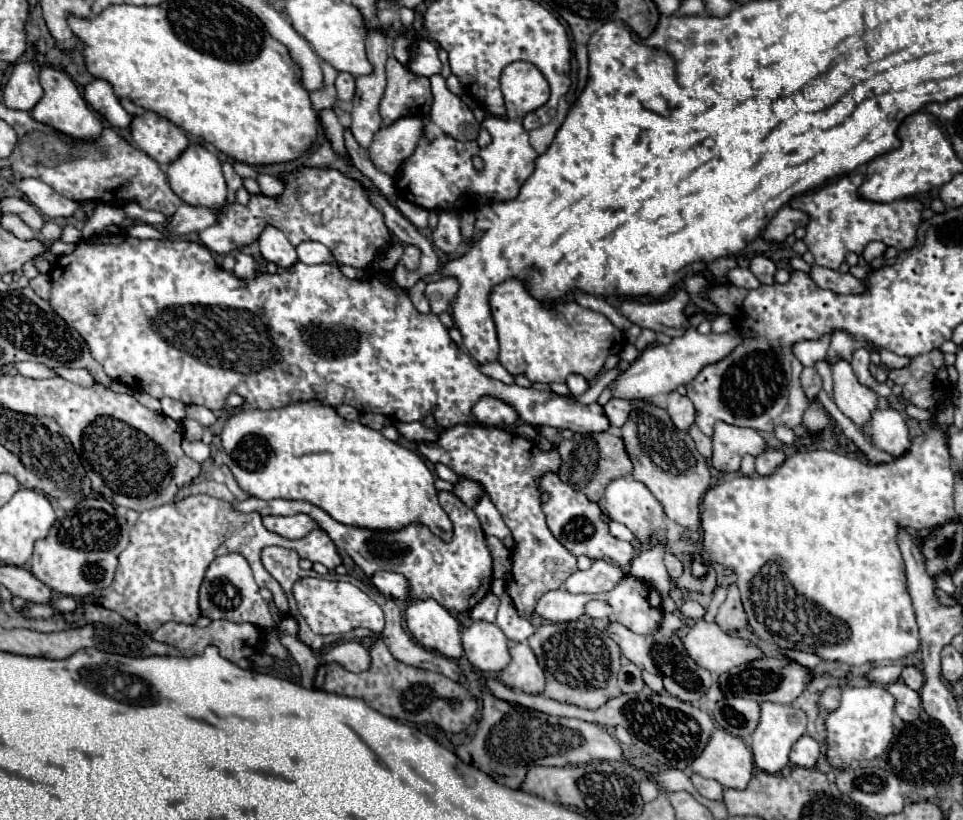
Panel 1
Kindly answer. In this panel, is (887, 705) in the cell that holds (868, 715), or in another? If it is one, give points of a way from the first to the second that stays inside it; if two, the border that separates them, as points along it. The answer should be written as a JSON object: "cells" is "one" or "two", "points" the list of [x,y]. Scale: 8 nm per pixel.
{"cells":"one","points":[[875,704]]}

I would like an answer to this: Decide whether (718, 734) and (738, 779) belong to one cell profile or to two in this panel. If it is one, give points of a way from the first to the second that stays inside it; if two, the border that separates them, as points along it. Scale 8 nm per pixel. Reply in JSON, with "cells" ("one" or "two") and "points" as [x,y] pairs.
{"cells":"one","points":[[727,759]]}

